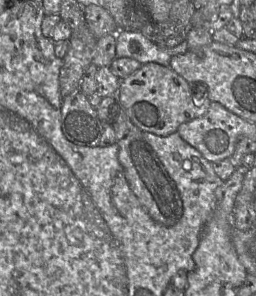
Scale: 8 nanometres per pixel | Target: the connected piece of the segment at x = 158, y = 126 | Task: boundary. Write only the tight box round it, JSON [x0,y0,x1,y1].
[116,63,212,136]

